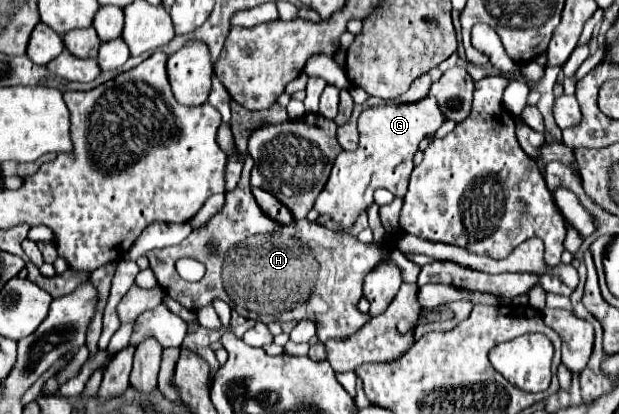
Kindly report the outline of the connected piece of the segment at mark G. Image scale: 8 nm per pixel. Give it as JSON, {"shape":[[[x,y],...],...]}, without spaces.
{"shape":[[[432,97],[402,103],[380,105],[362,111],[358,119],[360,143],[356,151],[342,151],[332,167],[330,179],[316,199],[314,209],[320,215],[330,215],[342,227],[354,225],[360,211],[374,203],[372,193],[378,187],[389,189],[395,197],[403,198],[412,173],[412,157],[418,151],[418,143],[444,123],[444,115]]]}

